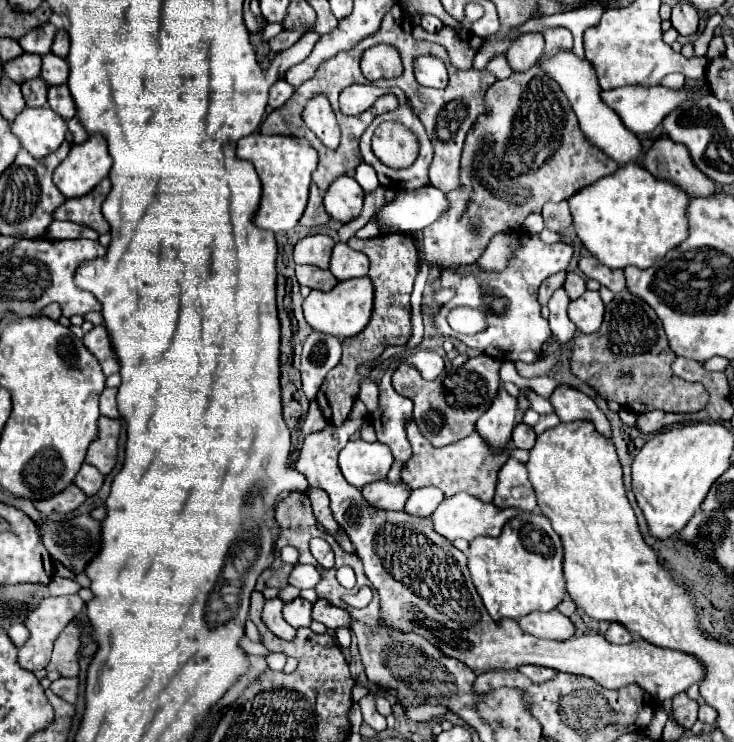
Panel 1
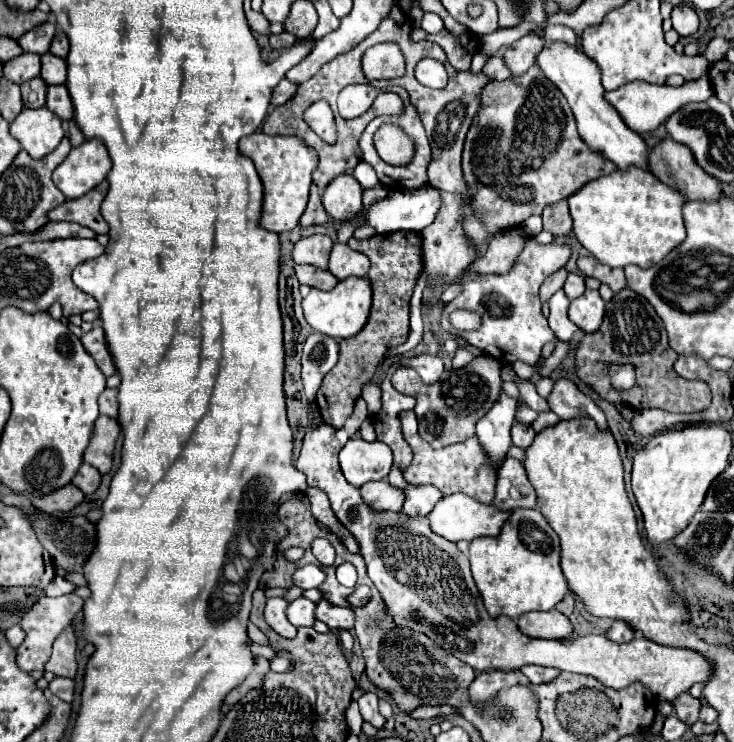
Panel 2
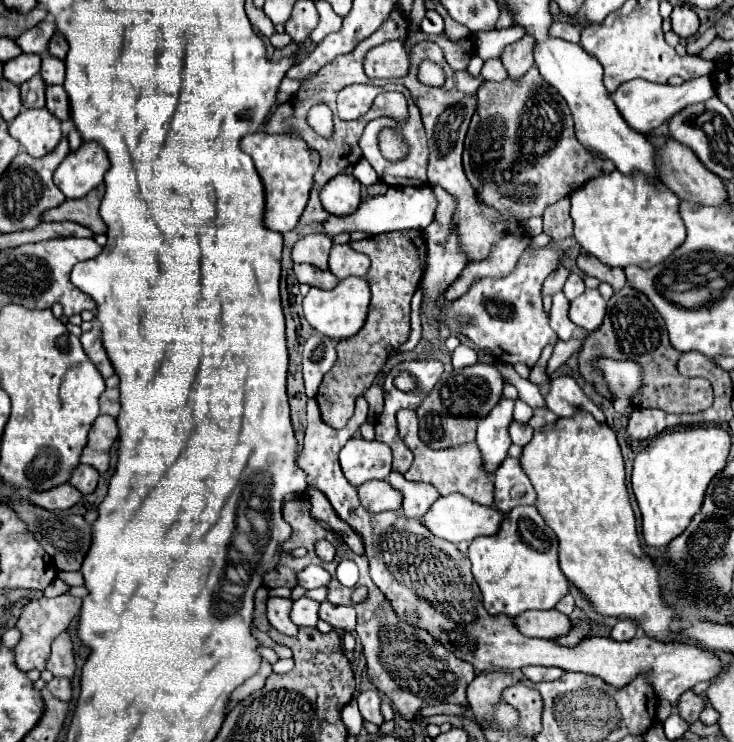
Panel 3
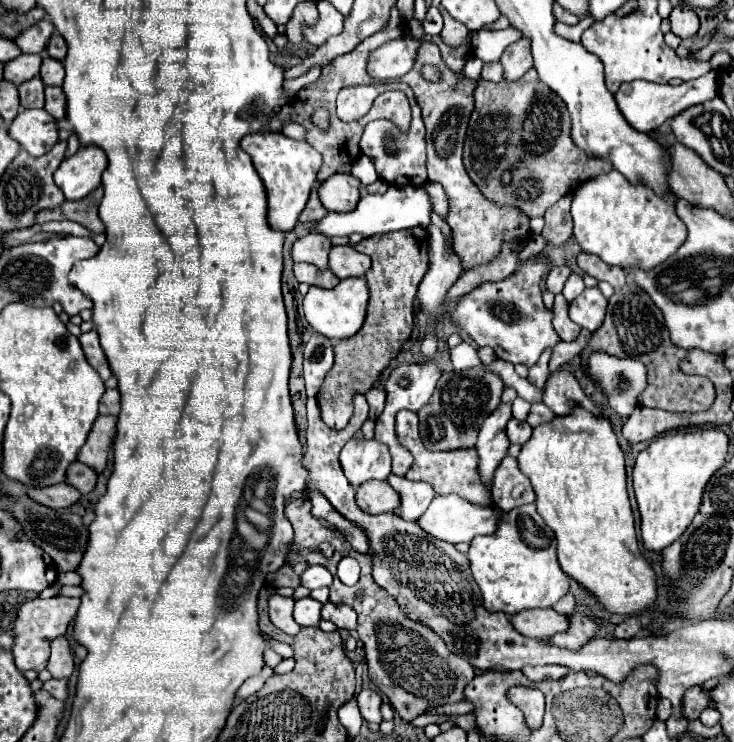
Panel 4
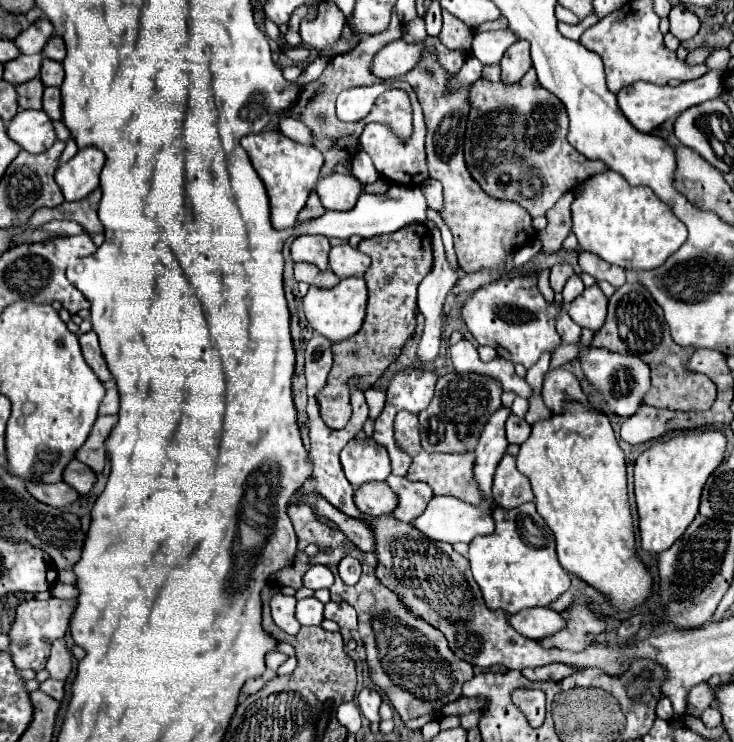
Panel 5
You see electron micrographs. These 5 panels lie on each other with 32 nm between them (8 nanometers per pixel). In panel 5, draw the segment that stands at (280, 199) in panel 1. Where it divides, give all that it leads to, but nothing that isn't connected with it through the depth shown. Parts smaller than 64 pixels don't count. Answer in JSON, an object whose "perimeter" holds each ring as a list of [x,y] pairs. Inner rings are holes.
{"perimeter":[[[264,130],[258,134],[248,134],[242,138],[242,146],[248,152],[254,170],[258,172],[258,176],[262,178],[268,190],[272,226],[276,226],[278,230],[294,226],[298,212],[304,208],[308,194],[316,186],[316,180],[324,166],[324,156],[316,152],[316,148],[298,144],[286,138],[284,134],[280,134],[278,130]]]}

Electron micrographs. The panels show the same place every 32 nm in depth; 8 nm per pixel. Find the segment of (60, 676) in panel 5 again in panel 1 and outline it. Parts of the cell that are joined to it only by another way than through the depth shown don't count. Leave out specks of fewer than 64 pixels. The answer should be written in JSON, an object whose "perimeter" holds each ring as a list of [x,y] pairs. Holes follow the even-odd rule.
{"perimeter":[[[70,622],[54,642],[52,660],[46,670],[56,670],[60,676],[78,676],[78,648],[80,648],[80,628],[78,622]]]}

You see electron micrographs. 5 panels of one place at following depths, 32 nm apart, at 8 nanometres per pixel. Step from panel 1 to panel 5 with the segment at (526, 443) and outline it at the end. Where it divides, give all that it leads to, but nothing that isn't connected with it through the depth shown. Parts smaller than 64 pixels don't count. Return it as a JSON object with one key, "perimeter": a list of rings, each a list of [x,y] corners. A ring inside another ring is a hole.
{"perimeter":[[[510,414],[506,420],[506,438],[512,444],[522,444],[530,436],[530,424],[516,414]]]}

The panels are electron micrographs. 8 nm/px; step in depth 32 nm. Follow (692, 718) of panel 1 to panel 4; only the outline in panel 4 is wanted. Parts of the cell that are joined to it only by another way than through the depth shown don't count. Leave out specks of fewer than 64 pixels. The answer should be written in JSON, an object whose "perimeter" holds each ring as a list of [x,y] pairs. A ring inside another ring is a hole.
{"perimeter":[[[694,686],[684,694],[684,712],[682,714],[684,714],[684,718],[698,718],[706,706],[710,706],[710,692],[700,686]]]}

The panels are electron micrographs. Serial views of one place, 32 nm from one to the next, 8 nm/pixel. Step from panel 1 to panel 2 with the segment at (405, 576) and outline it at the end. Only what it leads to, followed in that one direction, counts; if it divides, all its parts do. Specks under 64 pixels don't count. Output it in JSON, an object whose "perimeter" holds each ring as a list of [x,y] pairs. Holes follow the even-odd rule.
{"perimeter":[[[358,398],[352,418],[348,418],[346,424],[340,430],[330,428],[328,424],[310,426],[306,430],[304,444],[302,444],[300,456],[296,460],[296,468],[306,474],[308,486],[318,486],[320,490],[324,490],[328,494],[334,514],[356,536],[356,540],[360,544],[360,550],[362,550],[362,556],[366,560],[368,576],[374,582],[374,586],[380,590],[380,594],[384,598],[384,604],[386,604],[388,612],[392,614],[392,618],[396,620],[396,624],[402,624],[402,626],[408,626],[412,630],[418,630],[418,632],[424,632],[424,634],[432,636],[432,640],[436,644],[442,644],[442,648],[446,652],[454,654],[458,660],[470,664],[478,672],[518,670],[518,668],[528,666],[528,664],[552,666],[552,668],[558,668],[558,670],[564,670],[564,672],[576,672],[576,674],[594,676],[602,684],[606,684],[606,686],[610,686],[614,690],[626,688],[628,684],[640,680],[660,700],[668,700],[668,702],[674,702],[682,692],[688,692],[692,688],[692,684],[706,682],[712,676],[712,672],[714,672],[712,660],[708,660],[700,652],[690,650],[690,648],[662,646],[662,644],[656,644],[656,642],[652,642],[652,640],[648,640],[644,636],[642,638],[634,638],[634,640],[630,640],[626,644],[616,644],[616,642],[608,640],[606,636],[596,636],[596,634],[578,636],[578,638],[572,638],[570,642],[540,640],[540,638],[524,636],[518,630],[516,622],[508,620],[508,616],[498,616],[494,620],[486,612],[486,608],[482,604],[482,596],[480,596],[480,592],[476,588],[476,582],[472,578],[472,572],[470,572],[468,556],[464,556],[456,548],[454,542],[448,542],[442,536],[436,536],[434,532],[430,532],[428,520],[424,520],[424,518],[410,518],[410,516],[404,516],[402,512],[372,512],[368,506],[362,504],[358,488],[354,488],[352,484],[346,482],[342,470],[338,468],[338,452],[350,440],[350,436],[360,428],[360,424],[364,420],[366,420],[366,402],[362,398]]]}

